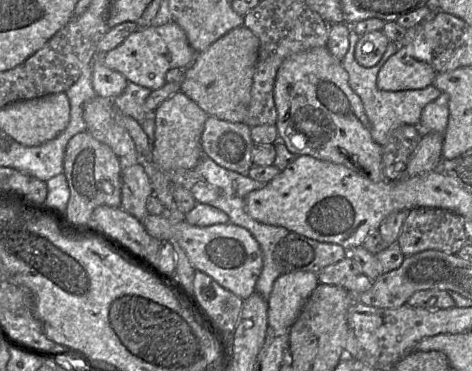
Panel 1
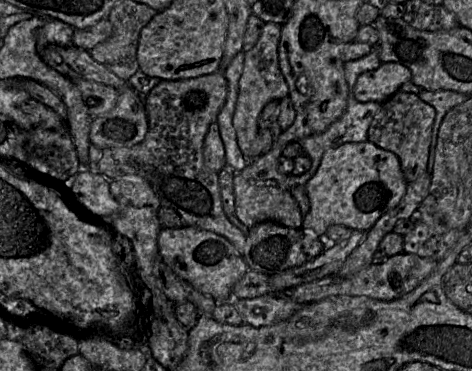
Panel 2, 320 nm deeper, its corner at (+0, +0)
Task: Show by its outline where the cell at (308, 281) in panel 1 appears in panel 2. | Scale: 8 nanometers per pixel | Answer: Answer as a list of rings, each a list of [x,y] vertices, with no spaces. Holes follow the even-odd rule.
[[[192,226],[162,228],[157,239],[161,259],[198,291],[217,301],[232,299],[234,284],[249,269],[242,255],[223,236]]]

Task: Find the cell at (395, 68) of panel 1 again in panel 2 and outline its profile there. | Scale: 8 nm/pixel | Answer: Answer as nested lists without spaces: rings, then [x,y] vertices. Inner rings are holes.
[[[396,62],[381,63],[377,69],[363,72],[354,87],[358,101],[384,103],[397,93],[400,87],[411,81],[411,71]]]

